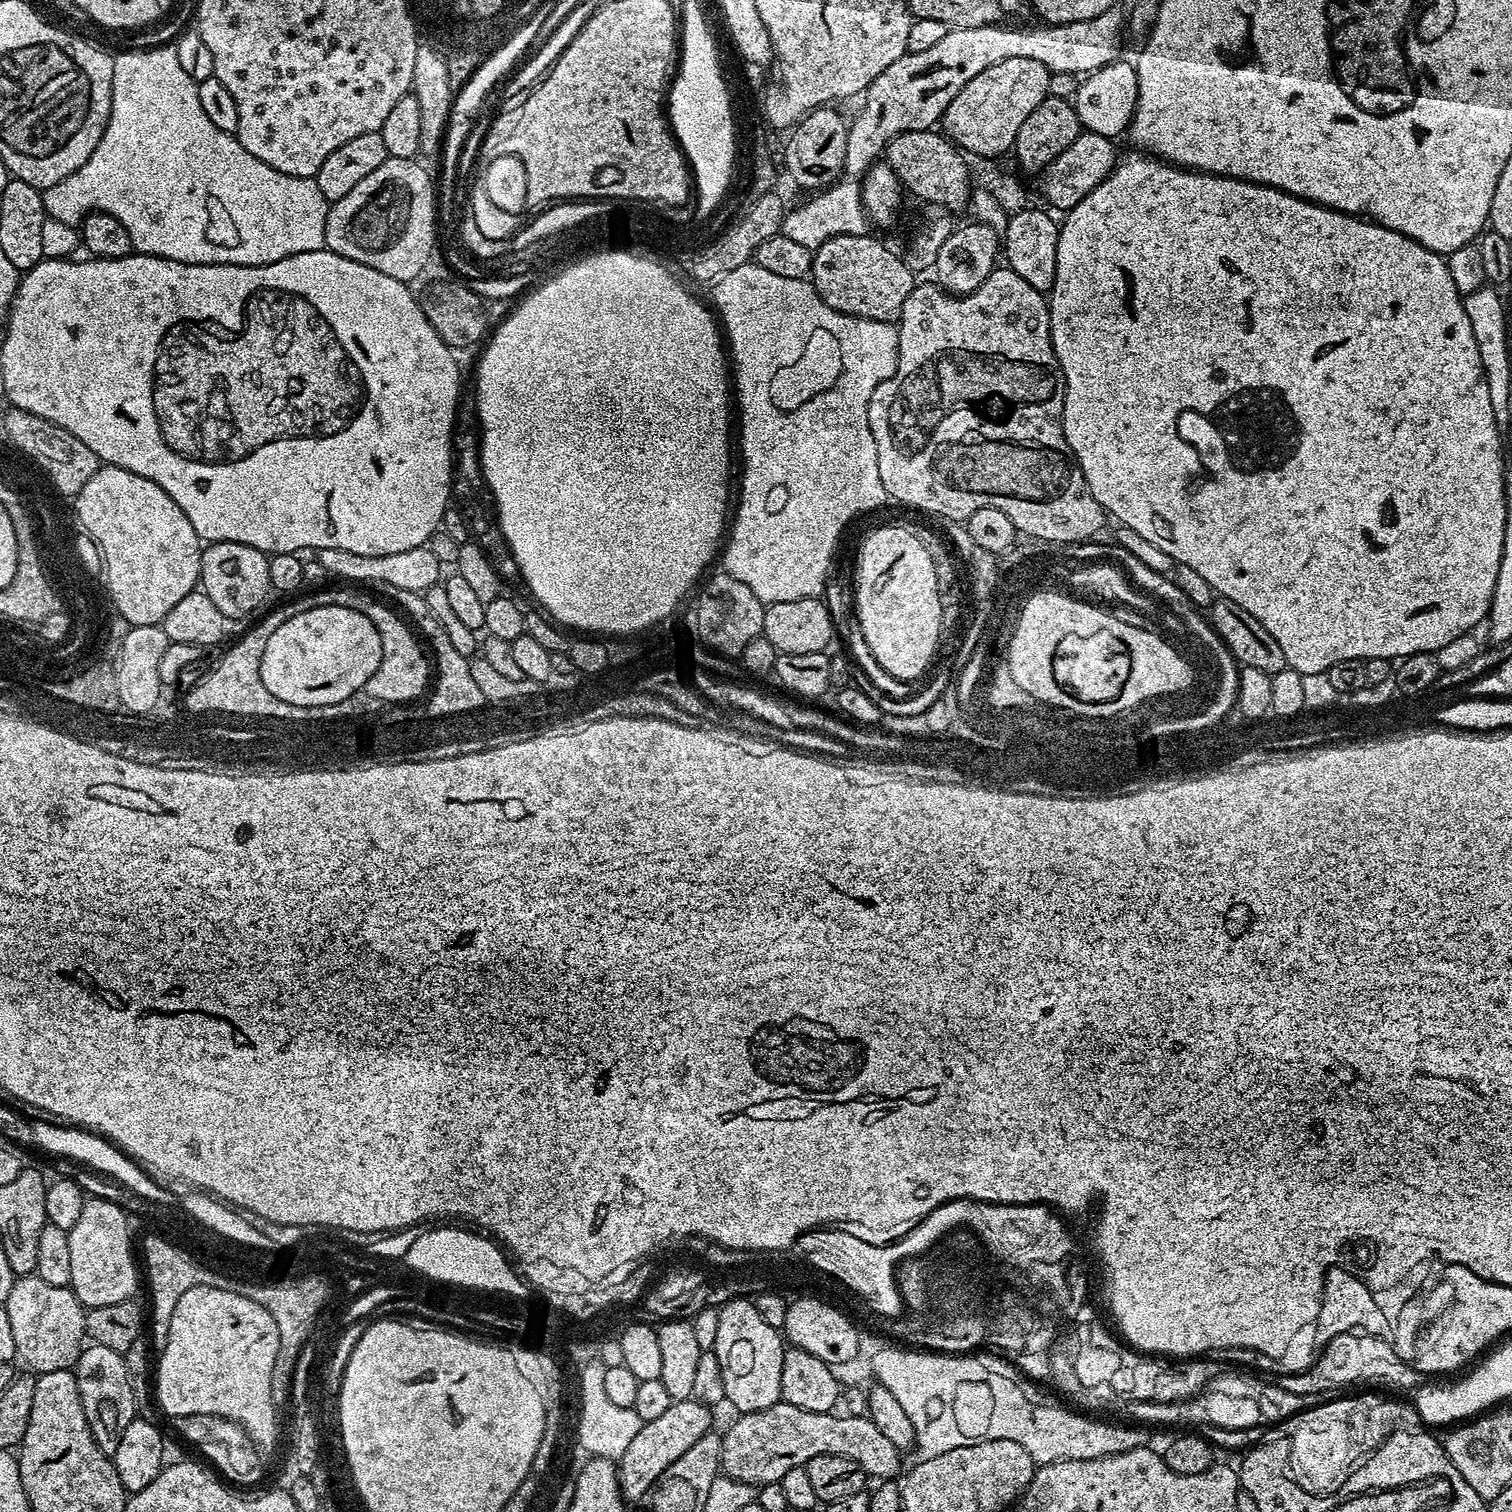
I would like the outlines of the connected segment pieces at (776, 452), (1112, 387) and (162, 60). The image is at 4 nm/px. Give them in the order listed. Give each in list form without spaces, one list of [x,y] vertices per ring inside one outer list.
[[[749,262],[730,271],[720,280],[715,281],[711,285],[712,300],[715,311],[718,313],[719,323],[722,325],[723,331],[726,333],[726,344],[730,349],[730,364],[734,369],[734,400],[740,403],[740,448],[738,444],[738,452],[744,455],[744,477],[740,480],[740,505],[735,505],[734,519],[730,524],[730,531],[726,536],[726,543],[722,548],[722,560],[724,556],[723,571],[731,574],[734,578],[738,578],[738,582],[746,582],[746,586],[750,586],[750,590],[754,590],[754,594],[758,594],[758,598],[765,606],[774,602],[794,602],[798,598],[820,598],[824,595],[824,585],[830,579],[828,567],[832,564],[832,555],[836,552],[836,543],[840,540],[840,535],[844,532],[844,527],[855,518],[859,512],[868,512],[871,508],[879,506],[883,500],[886,500],[886,493],[882,486],[882,478],[878,478],[878,450],[874,446],[874,434],[870,430],[870,422],[868,421],[868,407],[870,406],[870,398],[874,394],[874,390],[882,382],[886,382],[886,378],[890,378],[896,372],[896,363],[898,362],[898,328],[895,323],[887,320],[867,320],[866,318],[858,318],[857,316],[847,316],[838,310],[834,310],[830,306],[826,306],[826,302],[822,302],[822,298],[816,293],[816,288],[807,279],[799,280],[798,278],[782,278],[782,274],[774,274],[770,270],[762,270],[762,266],[758,266],[755,262]]]
[[[1136,154],[1136,155],[1140,155],[1140,156],[1128,156],[1128,157],[1126,157],[1126,158],[1125,158],[1125,160],[1124,160],[1124,157],[1123,157],[1123,160],[1122,160],[1122,162],[1120,162],[1120,163],[1117,163],[1117,165],[1116,165],[1116,167],[1115,167],[1115,168],[1113,168],[1113,169],[1112,169],[1112,173],[1111,173],[1111,174],[1110,174],[1110,175],[1109,175],[1109,176],[1107,176],[1107,177],[1106,177],[1106,179],[1104,179],[1104,181],[1103,181],[1103,182],[1102,182],[1102,183],[1100,183],[1100,184],[1099,184],[1099,185],[1098,185],[1098,186],[1096,186],[1096,187],[1095,187],[1095,188],[1094,188],[1094,190],[1092,190],[1092,191],[1091,191],[1091,192],[1090,192],[1090,194],[1086,194],[1086,198],[1082,198],[1082,202],[1078,202],[1078,206],[1074,206],[1074,207],[1073,207],[1073,208],[1069,208],[1069,209],[1067,209],[1067,212],[1066,212],[1066,215],[1065,215],[1065,216],[1068,216],[1068,217],[1066,217],[1066,218],[1065,218],[1065,220],[1062,220],[1062,223],[1061,223],[1061,224],[1060,224],[1060,237],[1059,237],[1059,238],[1058,238],[1058,270],[1057,270],[1057,271],[1056,271],[1056,277],[1055,277],[1055,278],[1054,278],[1054,286],[1053,286],[1053,287],[1052,287],[1052,290],[1051,290],[1051,293],[1050,293],[1050,299],[1049,299],[1049,300],[1048,300],[1048,313],[1049,313],[1049,314],[1050,314],[1050,324],[1051,324],[1051,330],[1052,330],[1052,345],[1053,345],[1053,346],[1054,346],[1054,354],[1055,354],[1055,355],[1056,355],[1056,357],[1057,357],[1057,358],[1058,358],[1058,362],[1059,362],[1059,363],[1060,363],[1060,369],[1061,369],[1061,370],[1062,370],[1062,374],[1063,374],[1063,375],[1064,375],[1064,437],[1065,437],[1065,438],[1066,438],[1066,442],[1067,442],[1067,443],[1068,443],[1068,445],[1069,445],[1069,446],[1070,446],[1070,450],[1071,450],[1071,451],[1072,451],[1072,453],[1073,453],[1073,454],[1075,454],[1075,455],[1076,455],[1076,460],[1077,460],[1077,461],[1078,461],[1078,462],[1079,462],[1079,463],[1080,463],[1080,469],[1081,469],[1081,470],[1082,470],[1082,474],[1083,474],[1083,475],[1084,475],[1084,477],[1085,477],[1085,478],[1086,478],[1086,482],[1087,482],[1087,483],[1088,483],[1088,485],[1089,485],[1089,486],[1090,486],[1090,494],[1094,494],[1094,498],[1098,498],[1098,502],[1099,502],[1099,503],[1100,503],[1100,505],[1101,505],[1101,506],[1103,506],[1103,508],[1104,508],[1104,511],[1105,511],[1105,513],[1107,513],[1107,515],[1108,515],[1108,516],[1109,516],[1109,517],[1111,517],[1111,519],[1112,519],[1112,516],[1113,516],[1113,518],[1114,518],[1114,519],[1116,519],[1116,520],[1118,520],[1118,521],[1117,521],[1117,522],[1119,522],[1119,523],[1120,523],[1120,524],[1121,524],[1121,525],[1124,525],[1124,526],[1126,526],[1126,527],[1129,527],[1129,528],[1130,528],[1130,530],[1134,530],[1134,532],[1135,532],[1135,533],[1137,533],[1137,534],[1140,534],[1140,535],[1142,535],[1142,536],[1143,536],[1143,538],[1146,538],[1146,540],[1147,540],[1147,541],[1149,541],[1149,542],[1152,542],[1152,543],[1153,543],[1153,544],[1154,544],[1154,546],[1158,546],[1158,548],[1159,548],[1159,549],[1160,549],[1160,550],[1162,550],[1162,551],[1163,551],[1163,553],[1165,553],[1165,554],[1168,554],[1168,555],[1169,555],[1169,556],[1170,556],[1170,558],[1172,558],[1172,559],[1173,559],[1173,560],[1175,560],[1175,563],[1176,563],[1176,564],[1185,564],[1185,565],[1186,565],[1186,566],[1190,566],[1190,570],[1198,570],[1198,575],[1199,575],[1199,576],[1200,576],[1200,577],[1202,577],[1202,578],[1206,578],[1206,582],[1210,582],[1210,586],[1211,586],[1211,587],[1212,587],[1212,591],[1213,591],[1213,593],[1215,593],[1215,595],[1216,595],[1216,596],[1217,596],[1217,597],[1220,597],[1220,598],[1223,598],[1223,599],[1226,599],[1226,600],[1229,600],[1229,601],[1230,601],[1230,602],[1238,602],[1238,606],[1242,606],[1242,610],[1246,610],[1246,611],[1247,611],[1247,612],[1248,612],[1248,613],[1249,613],[1249,614],[1254,614],[1254,618],[1258,618],[1258,622],[1262,622],[1262,626],[1266,626],[1266,630],[1270,630],[1270,634],[1271,634],[1271,635],[1272,635],[1272,637],[1274,637],[1274,638],[1275,638],[1275,639],[1276,639],[1276,640],[1277,640],[1277,642],[1278,642],[1278,646],[1279,646],[1279,647],[1280,647],[1280,648],[1281,648],[1281,650],[1282,650],[1282,654],[1286,654],[1286,662],[1287,662],[1287,663],[1288,663],[1288,667],[1289,667],[1289,668],[1292,668],[1292,669],[1294,669],[1294,671],[1298,671],[1298,672],[1300,672],[1300,673],[1301,673],[1301,675],[1303,675],[1303,676],[1304,676],[1304,675],[1308,675],[1308,674],[1318,674],[1318,673],[1319,673],[1319,672],[1325,672],[1325,673],[1327,673],[1327,670],[1328,670],[1328,668],[1329,668],[1329,667],[1330,667],[1330,666],[1334,666],[1334,662],[1346,662],[1346,661],[1347,661],[1347,660],[1362,660],[1362,661],[1365,661],[1365,660],[1373,660],[1373,659],[1374,659],[1374,658],[1382,658],[1382,659],[1383,659],[1383,660],[1390,660],[1390,661],[1393,661],[1393,662],[1396,662],[1396,661],[1399,661],[1399,660],[1400,660],[1400,659],[1401,659],[1401,658],[1403,658],[1403,657],[1405,657],[1405,656],[1409,656],[1409,655],[1410,655],[1410,654],[1418,654],[1418,653],[1419,653],[1419,652],[1431,652],[1431,653],[1433,653],[1433,654],[1434,654],[1434,653],[1435,653],[1435,652],[1436,652],[1436,651],[1437,651],[1437,650],[1438,650],[1438,649],[1439,649],[1439,648],[1441,648],[1441,647],[1442,647],[1442,646],[1446,646],[1446,645],[1447,645],[1447,644],[1449,644],[1449,642],[1450,642],[1450,641],[1451,641],[1451,640],[1453,640],[1453,638],[1462,638],[1462,634],[1466,634],[1466,633],[1467,633],[1467,632],[1472,632],[1472,631],[1473,631],[1473,629],[1475,629],[1475,627],[1474,627],[1474,626],[1475,626],[1475,624],[1480,624],[1480,625],[1483,625],[1483,624],[1484,624],[1484,623],[1485,623],[1485,620],[1486,620],[1486,617],[1487,617],[1487,614],[1488,614],[1488,611],[1489,611],[1489,610],[1490,610],[1490,602],[1491,602],[1491,601],[1492,601],[1492,595],[1493,595],[1493,594],[1494,594],[1494,582],[1495,582],[1495,581],[1496,581],[1496,579],[1497,579],[1497,578],[1498,578],[1498,562],[1502,562],[1502,534],[1506,534],[1506,498],[1505,498],[1505,497],[1504,497],[1504,473],[1505,473],[1505,471],[1506,471],[1506,465],[1504,465],[1504,448],[1503,448],[1503,446],[1502,446],[1502,445],[1500,445],[1500,428],[1501,428],[1501,425],[1500,425],[1500,424],[1499,424],[1499,423],[1498,423],[1498,421],[1497,421],[1497,419],[1496,419],[1496,415],[1495,415],[1495,414],[1494,414],[1494,406],[1490,406],[1490,390],[1489,390],[1489,389],[1488,389],[1488,387],[1487,387],[1487,386],[1486,386],[1486,378],[1485,378],[1485,377],[1484,377],[1484,367],[1483,367],[1483,366],[1482,366],[1482,358],[1478,358],[1478,342],[1474,342],[1474,330],[1470,330],[1470,318],[1466,318],[1466,310],[1465,310],[1465,309],[1464,309],[1464,301],[1463,301],[1463,299],[1462,299],[1462,293],[1460,293],[1460,292],[1459,292],[1459,291],[1458,291],[1458,290],[1457,290],[1457,289],[1456,289],[1456,287],[1455,287],[1455,286],[1454,286],[1454,278],[1450,278],[1450,270],[1449,270],[1449,269],[1448,269],[1448,262],[1447,262],[1447,259],[1445,259],[1445,257],[1444,257],[1444,256],[1443,256],[1443,255],[1441,255],[1441,253],[1439,253],[1439,252],[1432,252],[1432,251],[1431,251],[1431,250],[1430,250],[1430,249],[1429,249],[1429,248],[1427,248],[1427,247],[1426,247],[1426,246],[1422,246],[1422,245],[1421,245],[1421,244],[1419,244],[1419,243],[1418,243],[1418,242],[1414,242],[1414,241],[1413,241],[1413,240],[1411,240],[1411,239],[1410,239],[1410,238],[1406,238],[1406,234],[1398,234],[1398,230],[1390,230],[1390,229],[1389,229],[1389,228],[1387,228],[1387,227],[1386,227],[1386,226],[1382,226],[1382,225],[1381,225],[1381,224],[1378,224],[1378,223],[1375,223],[1375,222],[1373,222],[1373,221],[1371,221],[1371,220],[1369,220],[1369,219],[1367,219],[1367,218],[1361,218],[1361,217],[1358,217],[1358,216],[1351,216],[1351,215],[1350,215],[1350,214],[1346,214],[1346,213],[1345,213],[1345,212],[1339,212],[1339,211],[1338,211],[1338,210],[1334,210],[1334,209],[1333,209],[1333,208],[1327,208],[1327,207],[1326,207],[1326,206],[1322,206],[1322,205],[1321,205],[1321,204],[1315,204],[1315,203],[1314,203],[1314,202],[1310,202],[1310,201],[1309,201],[1309,200],[1303,200],[1303,199],[1302,199],[1302,198],[1298,198],[1298,197],[1297,197],[1297,196],[1291,196],[1291,195],[1290,195],[1290,194],[1286,194],[1286,193],[1285,193],[1285,192],[1283,192],[1283,191],[1282,191],[1282,190],[1278,190],[1278,189],[1277,189],[1277,188],[1271,188],[1271,187],[1270,187],[1270,186],[1266,186],[1266,185],[1265,185],[1265,184],[1255,184],[1255,183],[1254,183],[1254,182],[1250,182],[1250,181],[1249,181],[1249,180],[1239,180],[1239,179],[1238,179],[1238,178],[1234,178],[1234,177],[1233,177],[1233,176],[1217,176],[1217,175],[1215,175],[1215,174],[1213,174],[1213,173],[1211,173],[1211,172],[1198,172],[1198,171],[1195,171],[1195,170],[1189,170],[1189,169],[1186,169],[1186,168],[1178,168],[1178,167],[1176,167],[1176,165],[1175,165],[1175,164],[1169,164],[1169,163],[1168,163],[1168,161],[1167,161],[1167,160],[1161,160],[1161,159],[1159,159],[1159,158],[1157,158],[1157,157],[1155,157],[1155,156],[1153,156],[1153,155],[1151,155],[1151,154]]]
[[[163,46],[145,48],[143,50],[127,50],[116,52],[114,62],[114,90],[110,118],[94,154],[86,158],[86,166],[82,166],[74,174],[62,178],[58,186],[43,189],[44,211],[53,220],[73,226],[79,225],[89,214],[102,212],[105,216],[113,216],[122,226],[126,226],[126,234],[130,234],[133,249],[142,256],[157,256],[183,264],[237,264],[238,266],[262,266],[270,262],[278,262],[282,258],[290,258],[294,254],[307,252],[323,252],[326,245],[326,218],[330,207],[329,200],[318,190],[315,179],[306,176],[282,174],[282,170],[274,170],[274,166],[266,166],[259,158],[254,158],[246,146],[242,146],[235,135],[226,130],[218,130],[214,122],[202,110],[202,102],[198,98],[198,83],[182,70],[178,62],[175,47]]]

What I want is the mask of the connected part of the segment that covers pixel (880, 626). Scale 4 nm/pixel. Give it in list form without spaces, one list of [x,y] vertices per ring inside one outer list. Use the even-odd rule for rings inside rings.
[[[876,528],[864,540],[864,552],[856,556],[856,584],[854,583],[854,595],[856,598],[856,618],[862,634],[866,638],[866,646],[874,654],[876,661],[880,663],[881,669],[888,672],[899,680],[919,680],[920,668],[923,664],[928,664],[928,656],[931,648],[937,641],[938,632],[942,629],[944,620],[944,604],[940,601],[942,589],[938,586],[938,578],[934,574],[934,562],[926,550],[923,539],[919,535],[915,536],[912,532],[907,532],[904,528]]]

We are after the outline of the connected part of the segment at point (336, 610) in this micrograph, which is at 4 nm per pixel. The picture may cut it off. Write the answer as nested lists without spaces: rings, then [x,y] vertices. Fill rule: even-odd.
[[[318,606],[309,612],[294,614],[292,620],[287,620],[270,634],[270,642],[266,642],[266,650],[262,650],[262,686],[274,694],[276,700],[286,702],[290,706],[320,707],[331,703],[342,702],[363,686],[380,668],[382,662],[382,638],[366,618],[358,610],[350,610],[346,606]]]

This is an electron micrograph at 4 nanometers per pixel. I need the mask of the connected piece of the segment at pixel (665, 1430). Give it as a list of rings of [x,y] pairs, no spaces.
[[[695,1399],[691,1400],[673,1400],[670,1410],[665,1410],[659,1418],[654,1418],[654,1422],[641,1423],[638,1434],[630,1441],[630,1446],[618,1457],[618,1471],[620,1473],[620,1491],[628,1502],[638,1502],[658,1482],[660,1475],[698,1438],[702,1438],[713,1427],[712,1424],[713,1409]]]

